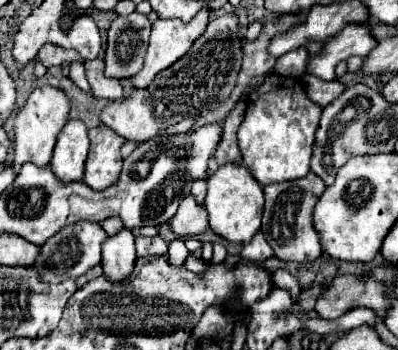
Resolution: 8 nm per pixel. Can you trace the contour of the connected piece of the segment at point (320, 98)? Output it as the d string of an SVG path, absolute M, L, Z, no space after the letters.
M304 74L300 80L306 84L306 94L310 96L310 100L314 100L320 108L326 108L326 104L330 104L334 98L338 98L342 94L342 90L346 88L338 80L326 82L326 80L316 78L312 74Z

